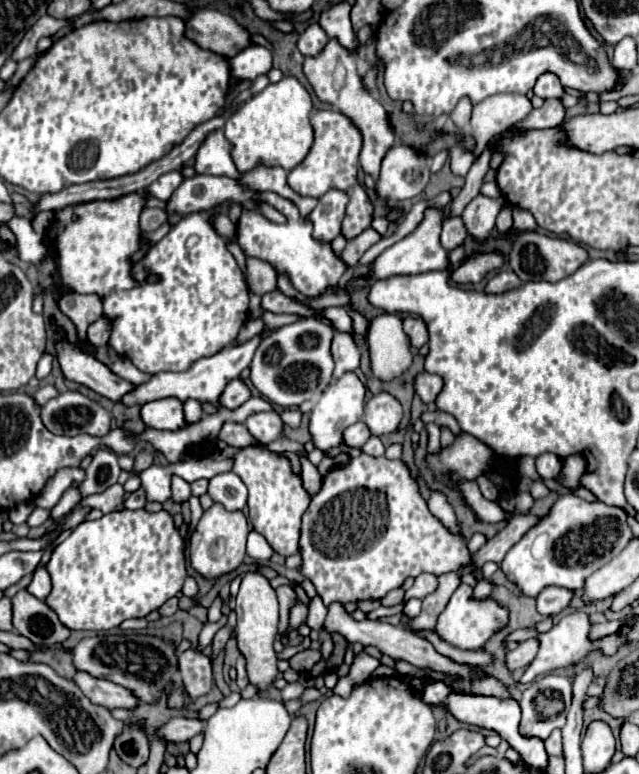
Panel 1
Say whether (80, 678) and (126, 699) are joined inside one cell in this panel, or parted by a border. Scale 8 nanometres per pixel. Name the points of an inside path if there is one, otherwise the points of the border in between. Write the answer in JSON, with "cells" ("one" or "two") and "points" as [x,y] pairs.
{"cells":"one","points":[[94,695]]}

